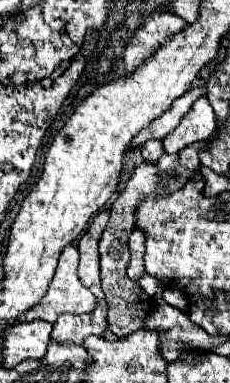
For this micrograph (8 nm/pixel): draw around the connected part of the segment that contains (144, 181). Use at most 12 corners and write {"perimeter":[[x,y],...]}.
{"perimeter":[[210,139],[140,163],[100,237],[108,329],[144,329],[156,305],[128,279],[128,237],[146,197],[168,197],[200,169]]}

